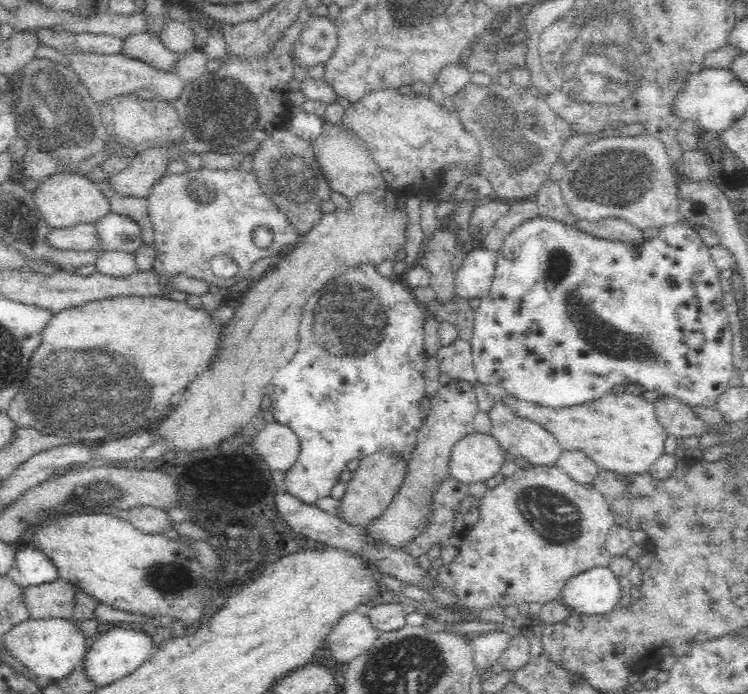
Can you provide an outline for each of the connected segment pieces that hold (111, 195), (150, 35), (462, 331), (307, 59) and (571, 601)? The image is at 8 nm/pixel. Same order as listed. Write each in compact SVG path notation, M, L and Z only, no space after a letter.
M110 179L96 180L96 186L103 192L103 195L109 200L112 213L132 216L141 224L141 237L143 244L154 244L153 228L148 212L148 201L146 198L137 196L126 196L117 191L117 188L110 184Z
M150 30L127 34L122 38L122 43L120 54L158 70L173 71L177 62L177 55L164 48L160 37Z
M454 294L448 302L440 302L436 296L426 307L427 312L436 321L448 321L453 324L460 339L468 341L471 338L475 314L474 309L468 304L468 299Z
M311 16L306 20L302 33L294 44L296 64L312 67L326 63L337 46L337 29L332 21L322 16Z
M608 566L590 568L566 580L558 600L578 615L606 614L620 604L619 578Z

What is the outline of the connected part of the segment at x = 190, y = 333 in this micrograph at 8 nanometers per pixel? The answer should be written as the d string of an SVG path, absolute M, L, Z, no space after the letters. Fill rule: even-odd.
M118 296L109 299L102 299L91 303L83 304L79 307L57 312L49 320L42 335L41 343L38 345L36 354L32 356L30 370L23 385L16 393L16 396L10 402L6 412L8 416L22 428L33 428L38 432L50 432L50 436L58 436L58 438L66 438L70 442L82 442L84 440L101 440L111 441L118 440L127 434L150 429L166 414L166 411L172 407L170 398L172 394L185 390L187 386L205 370L210 368L210 363L217 358L218 351L221 350L221 344L225 343L224 324L218 324L210 318L210 312L204 311L203 307L193 308L186 301L174 301L166 297L159 296Z

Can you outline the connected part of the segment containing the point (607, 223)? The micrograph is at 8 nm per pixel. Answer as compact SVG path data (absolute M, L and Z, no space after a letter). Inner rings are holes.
M606 218L606 220L600 220L600 222L578 220L576 228L606 240L622 240L628 243L638 243L644 240L639 228L624 222L624 220L616 220L616 218Z

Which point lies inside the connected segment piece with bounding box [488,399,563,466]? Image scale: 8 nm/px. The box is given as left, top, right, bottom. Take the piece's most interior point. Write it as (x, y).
(537, 445)

